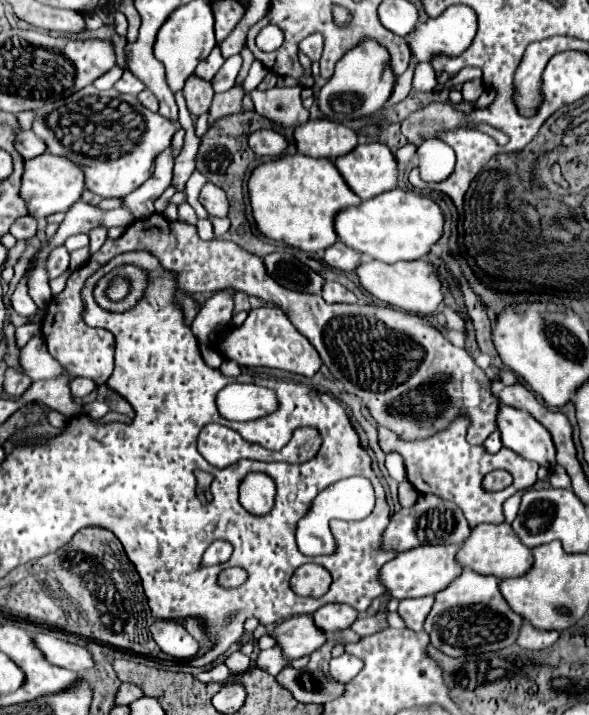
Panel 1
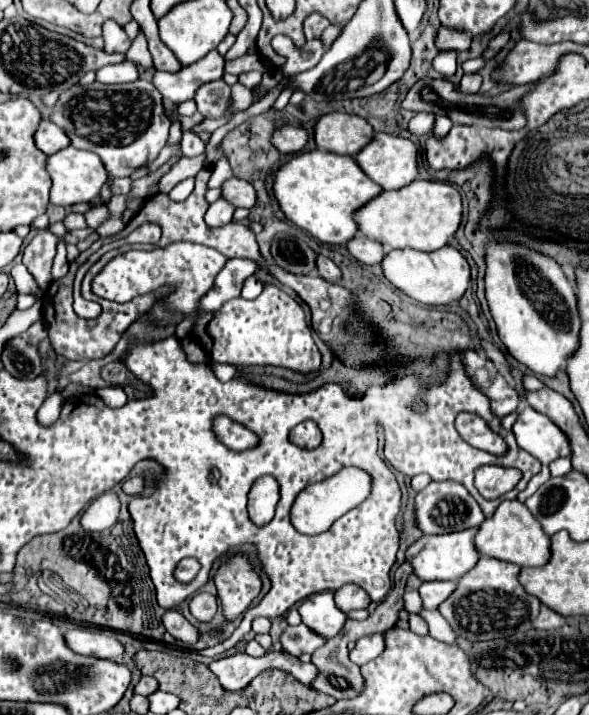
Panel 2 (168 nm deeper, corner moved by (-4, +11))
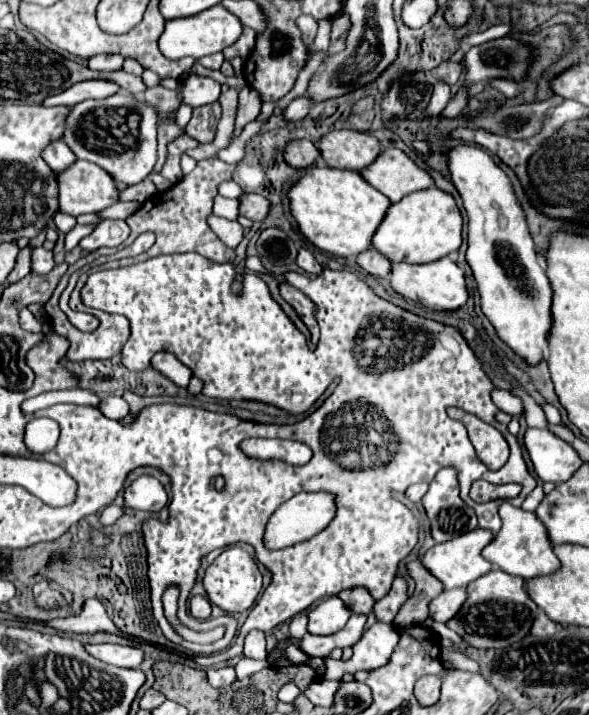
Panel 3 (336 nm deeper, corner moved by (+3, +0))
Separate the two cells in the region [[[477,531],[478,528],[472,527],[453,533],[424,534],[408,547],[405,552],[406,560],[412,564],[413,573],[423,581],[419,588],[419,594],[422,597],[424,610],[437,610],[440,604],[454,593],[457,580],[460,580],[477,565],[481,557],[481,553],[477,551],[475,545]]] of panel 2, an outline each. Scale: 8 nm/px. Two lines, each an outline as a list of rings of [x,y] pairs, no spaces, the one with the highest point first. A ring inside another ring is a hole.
[[[472,527],[464,531],[456,531],[446,534],[424,534],[405,552],[406,560],[412,564],[413,573],[421,581],[457,581],[468,571],[473,569],[480,560],[481,553],[476,549],[475,535],[478,528]]]
[[[428,581],[422,582],[419,588],[422,597],[424,610],[437,610],[441,603],[444,603],[454,590],[457,581]]]

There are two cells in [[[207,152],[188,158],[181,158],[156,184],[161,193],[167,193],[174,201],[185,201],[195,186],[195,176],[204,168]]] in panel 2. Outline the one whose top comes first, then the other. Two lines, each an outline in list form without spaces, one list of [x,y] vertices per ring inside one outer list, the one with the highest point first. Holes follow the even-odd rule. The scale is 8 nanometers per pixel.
[[[202,152],[193,158],[181,156],[178,162],[171,167],[170,171],[156,184],[159,192],[170,193],[170,190],[180,181],[187,178],[195,178],[196,174],[204,168],[205,159],[207,159],[207,152]]]
[[[187,178],[180,181],[175,187],[167,193],[170,199],[174,201],[185,201],[185,199],[192,193],[195,186],[195,178]]]

